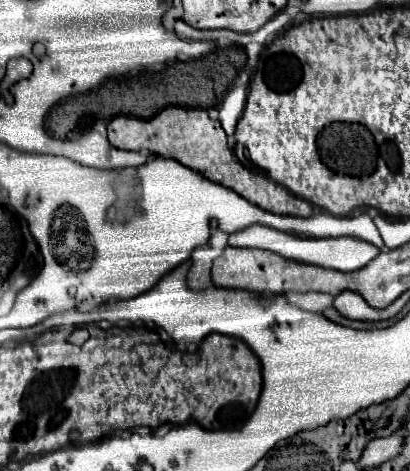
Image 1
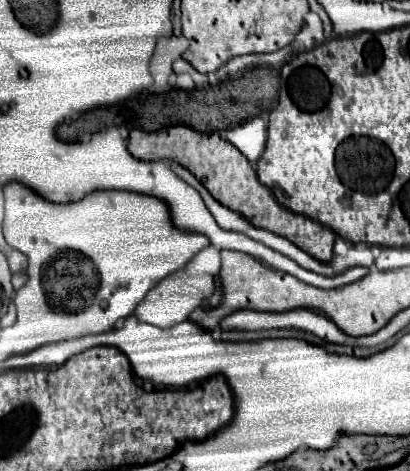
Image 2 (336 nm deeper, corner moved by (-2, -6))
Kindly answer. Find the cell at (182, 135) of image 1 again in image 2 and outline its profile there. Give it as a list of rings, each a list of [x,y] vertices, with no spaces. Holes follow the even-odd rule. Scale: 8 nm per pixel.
[[[171,126],[163,128],[157,132],[143,132],[143,130],[131,130],[129,132],[129,142],[127,150],[137,158],[137,160],[175,160],[181,166],[185,166],[209,192],[211,196],[221,202],[227,208],[233,208],[235,212],[241,212],[249,222],[253,222],[259,228],[271,230],[287,240],[291,240],[295,246],[311,254],[313,258],[327,262],[333,254],[333,240],[335,234],[301,214],[295,214],[291,210],[285,210],[271,194],[267,186],[263,186],[257,180],[257,174],[249,160],[227,140],[219,138],[217,132],[213,134],[201,134],[189,126]],[[157,140],[159,140],[159,156],[157,156]]]

